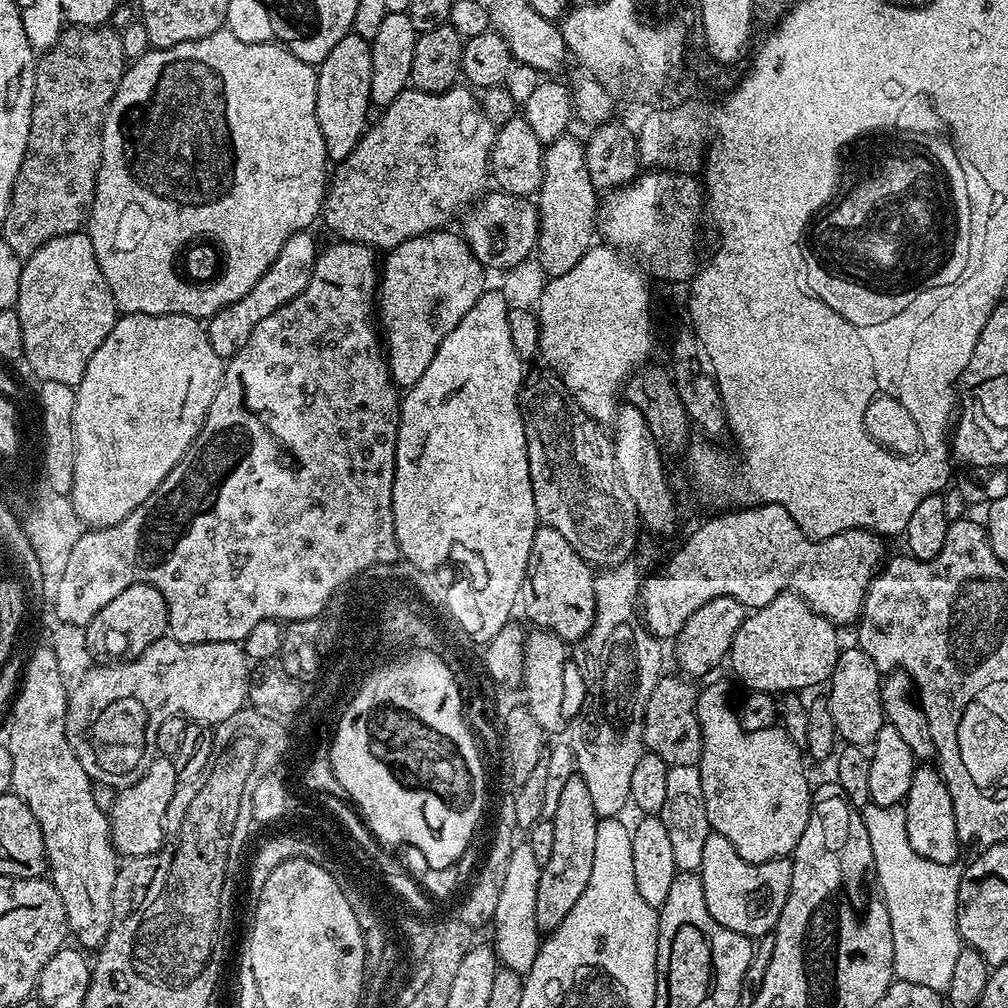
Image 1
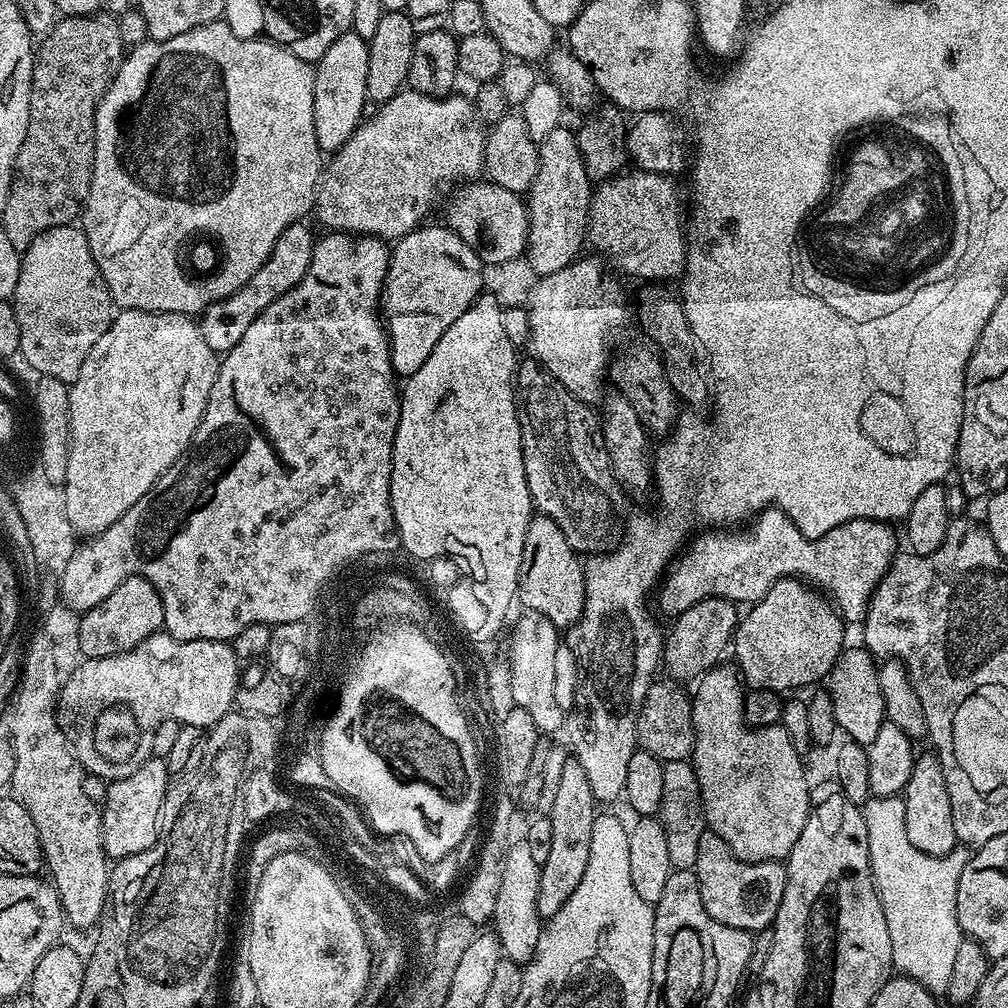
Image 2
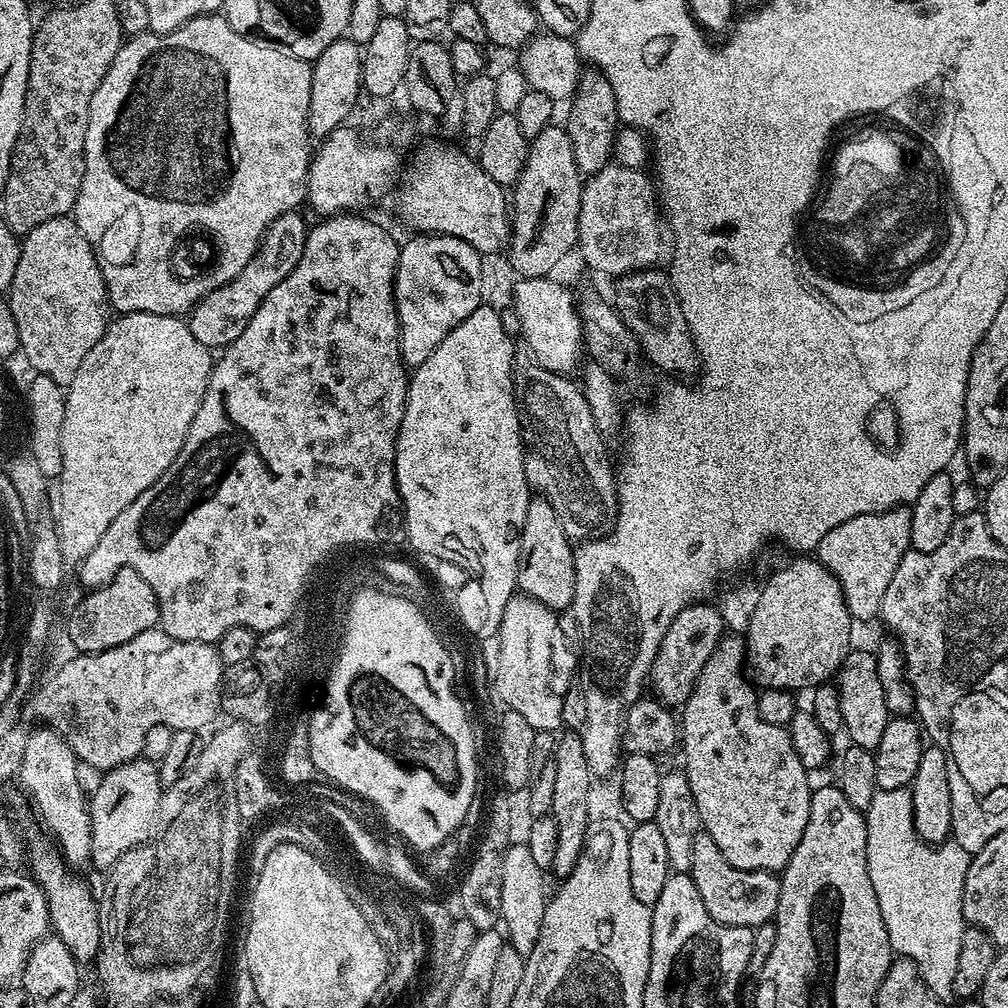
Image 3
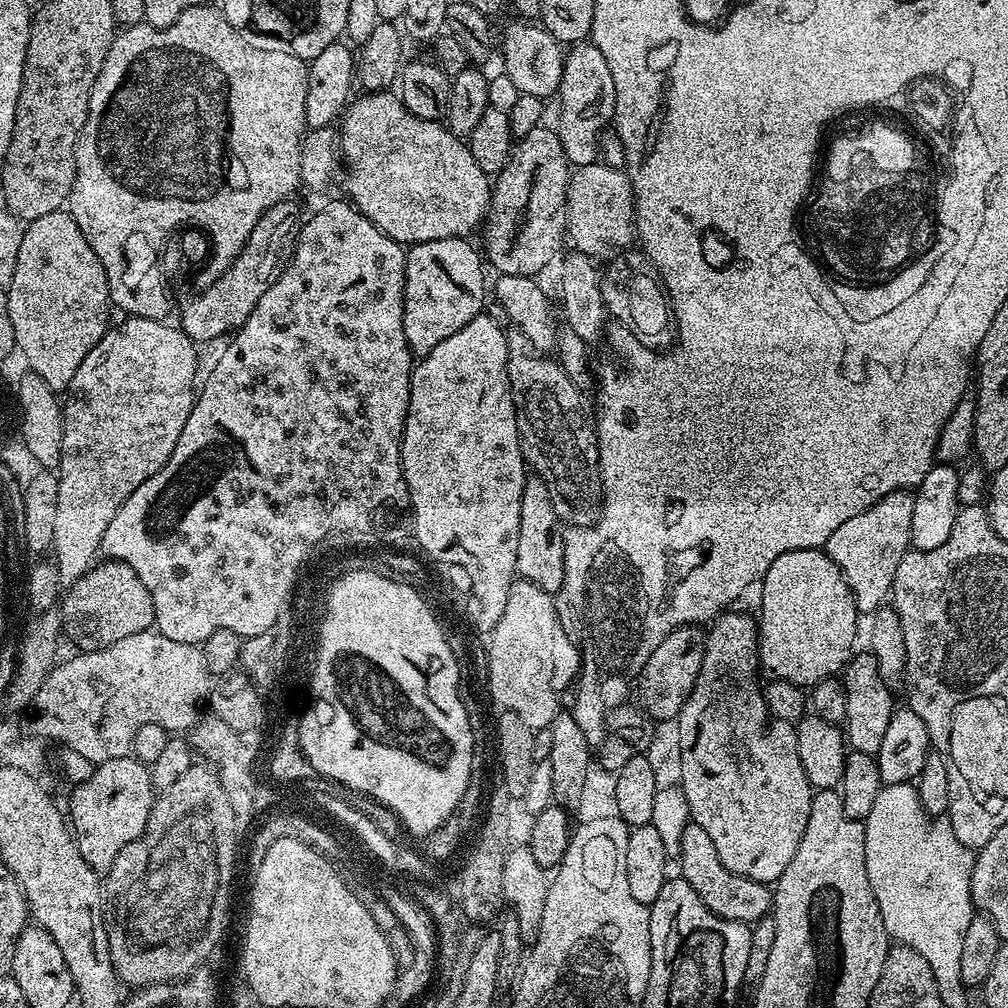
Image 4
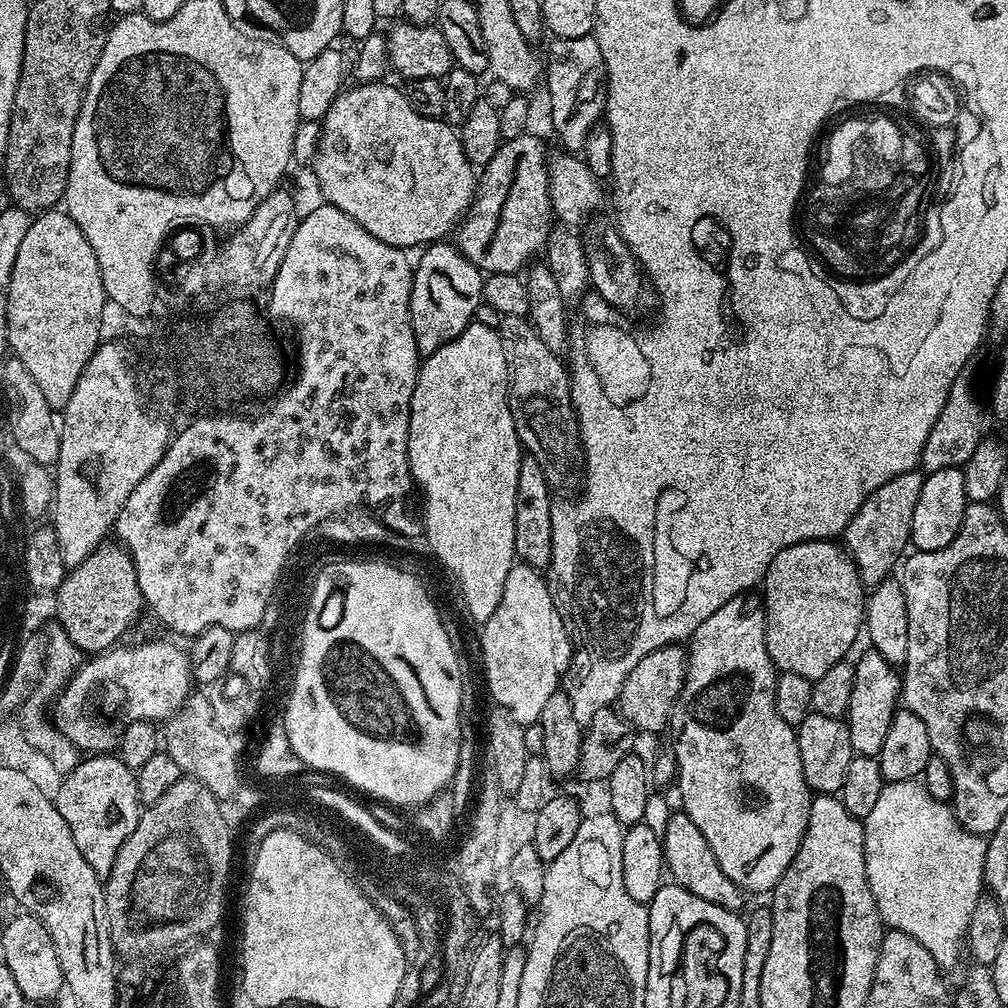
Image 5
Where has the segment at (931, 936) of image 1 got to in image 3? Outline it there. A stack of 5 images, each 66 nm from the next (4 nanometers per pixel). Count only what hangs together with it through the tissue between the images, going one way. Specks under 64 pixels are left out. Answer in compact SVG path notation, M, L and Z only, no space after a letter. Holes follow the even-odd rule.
M908 788L877 790L874 802L870 802L866 809L866 819L868 873L878 898L878 910L882 910L882 922L886 922L886 934L890 938L892 951L897 957L905 956L916 963L918 974L932 995L945 1002L951 1001L954 997L954 974L958 970L962 934L966 927L962 914L962 890L972 856L954 842L933 846L918 838L912 817L912 794Z

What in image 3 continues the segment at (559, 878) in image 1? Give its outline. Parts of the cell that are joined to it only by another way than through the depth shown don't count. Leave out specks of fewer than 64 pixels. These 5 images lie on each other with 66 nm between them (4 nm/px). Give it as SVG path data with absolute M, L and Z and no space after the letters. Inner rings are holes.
M568 732L559 737L556 742L556 751L552 756L554 762L554 798L550 814L558 826L558 850L554 854L551 875L563 878L572 873L572 867L580 856L580 849L584 847L584 840L588 837L588 803L592 800L592 783L594 777L590 766L586 762L586 750L582 750L582 739L579 735Z

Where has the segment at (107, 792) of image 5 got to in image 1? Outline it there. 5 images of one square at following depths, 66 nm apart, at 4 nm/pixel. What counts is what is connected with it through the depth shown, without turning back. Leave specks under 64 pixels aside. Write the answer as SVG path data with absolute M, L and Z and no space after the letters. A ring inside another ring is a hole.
M157 758L148 767L148 772L138 778L138 782L117 791L110 811L110 823L112 845L121 857L149 856L164 845L164 815L166 806L170 806L170 798L174 798L177 783L175 763L168 758Z

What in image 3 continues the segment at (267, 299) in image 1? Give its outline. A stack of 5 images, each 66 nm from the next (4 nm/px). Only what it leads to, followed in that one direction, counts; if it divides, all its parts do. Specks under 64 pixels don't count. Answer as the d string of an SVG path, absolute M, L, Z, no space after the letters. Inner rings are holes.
M294 211L274 218L262 238L260 249L256 251L255 258L249 262L246 270L242 270L242 274L238 274L238 278L234 278L226 286L206 294L206 298L193 306L186 323L190 334L194 334L194 338L198 338L202 346L209 350L223 350L232 344L234 338L238 338L238 334L246 330L246 322L254 318L254 310L262 306L262 298L266 298L266 294L270 294L270 290L274 290L274 286L278 286L278 282L282 282L282 278L286 278L286 274L294 270L294 266L298 266L309 230L309 225L304 224L300 215L299 211Z

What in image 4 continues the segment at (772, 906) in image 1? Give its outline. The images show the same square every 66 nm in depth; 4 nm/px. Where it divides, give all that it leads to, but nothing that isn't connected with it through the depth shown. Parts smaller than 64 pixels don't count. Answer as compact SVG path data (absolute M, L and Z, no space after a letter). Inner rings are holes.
M690 822L685 827L681 836L678 862L680 862L679 875L686 882L690 882L694 894L702 898L705 906L723 920L733 920L751 926L763 916L769 915L773 889L762 882L754 882L750 878L742 878L726 870L726 866L722 866L722 858L718 858L718 850L714 850L714 842L710 842L702 826Z

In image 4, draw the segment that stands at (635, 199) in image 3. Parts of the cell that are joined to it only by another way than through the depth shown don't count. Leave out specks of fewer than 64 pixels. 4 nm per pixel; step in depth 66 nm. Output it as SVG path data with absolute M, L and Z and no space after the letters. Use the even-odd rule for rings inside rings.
M597 162L576 168L569 175L566 236L575 251L593 258L611 257L633 247L637 239L636 205L632 203L632 182L627 171Z

